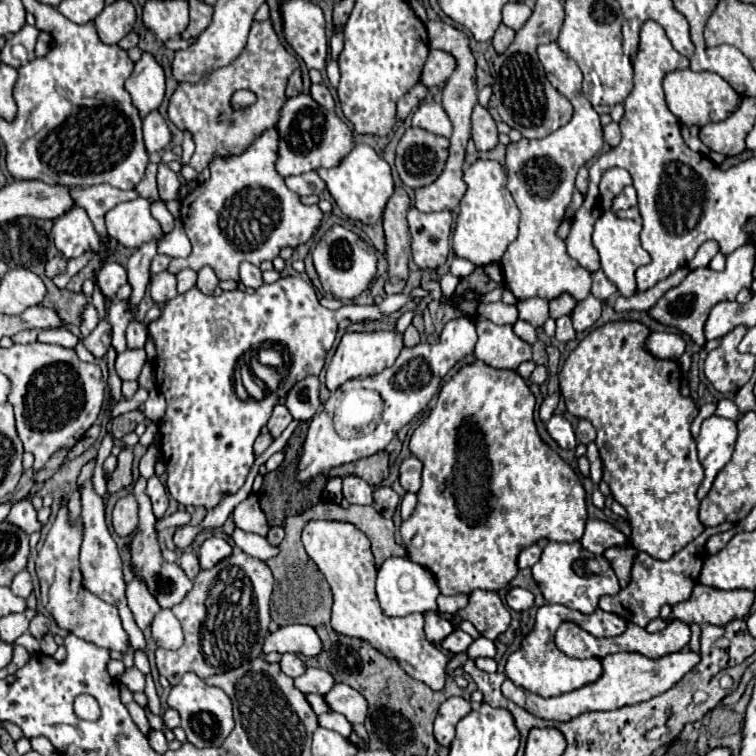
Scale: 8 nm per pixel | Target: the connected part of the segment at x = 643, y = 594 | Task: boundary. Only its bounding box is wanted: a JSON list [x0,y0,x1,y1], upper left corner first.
[600,522,734,628]

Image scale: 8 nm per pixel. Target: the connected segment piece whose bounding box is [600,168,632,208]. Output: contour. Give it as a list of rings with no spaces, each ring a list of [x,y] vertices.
[[[610,168],[602,174],[600,180],[600,196],[606,208],[610,208],[612,204],[612,196],[616,196],[616,192],[620,192],[624,186],[632,184],[630,174],[624,168]]]

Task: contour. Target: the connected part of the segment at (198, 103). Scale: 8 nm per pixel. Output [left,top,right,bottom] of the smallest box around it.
[168,20,300,172]

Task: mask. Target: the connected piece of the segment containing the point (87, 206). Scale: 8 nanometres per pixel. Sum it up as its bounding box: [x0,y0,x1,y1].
[72,184,138,240]

